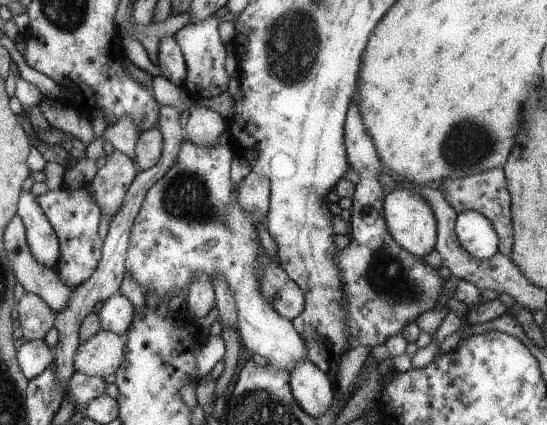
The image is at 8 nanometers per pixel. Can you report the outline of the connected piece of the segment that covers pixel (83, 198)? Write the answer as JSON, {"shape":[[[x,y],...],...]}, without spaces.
{"shape":[[[61,186],[39,196],[38,202],[60,243],[57,273],[69,287],[76,288],[94,273],[102,259],[104,241],[97,232],[102,219],[101,208],[93,201],[89,187],[67,191]]]}

